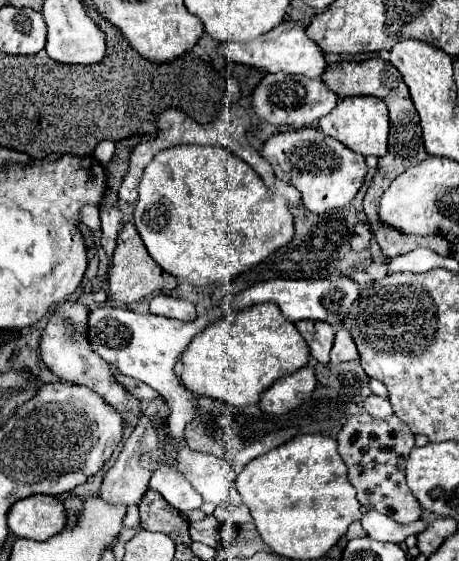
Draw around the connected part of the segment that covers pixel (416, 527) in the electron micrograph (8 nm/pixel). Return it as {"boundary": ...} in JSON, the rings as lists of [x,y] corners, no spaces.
{"boundary":[[[367,511],[361,519],[361,525],[363,529],[367,531],[367,535],[371,539],[377,539],[377,541],[393,541],[393,543],[403,543],[407,535],[411,533],[421,533],[427,523],[425,521],[415,521],[411,523],[411,527],[399,527],[395,521],[391,521],[389,517],[377,513],[377,511]]]}

